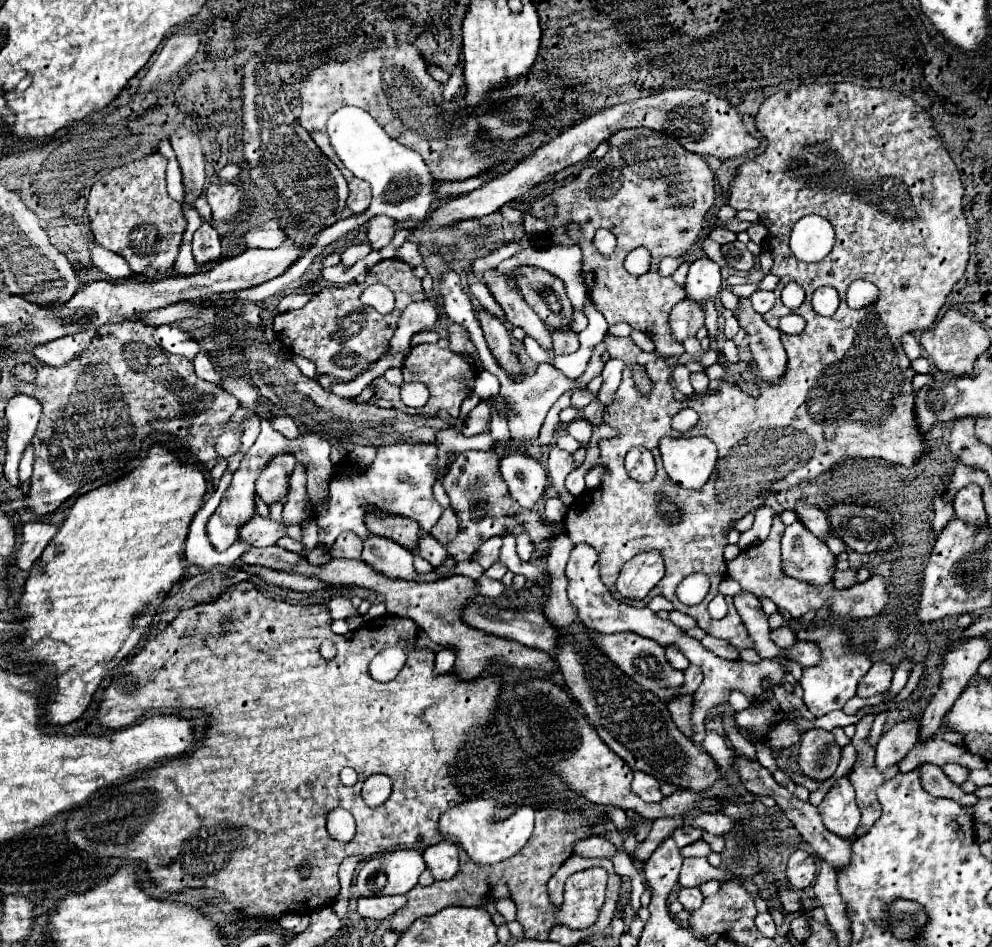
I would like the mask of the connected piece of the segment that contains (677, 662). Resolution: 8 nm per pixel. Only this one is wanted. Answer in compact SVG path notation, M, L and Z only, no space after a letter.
M666 648L668 652L668 662L674 666L674 668L680 668L680 670L686 670L690 666L688 660L684 660L684 654L682 652L676 652L676 648Z

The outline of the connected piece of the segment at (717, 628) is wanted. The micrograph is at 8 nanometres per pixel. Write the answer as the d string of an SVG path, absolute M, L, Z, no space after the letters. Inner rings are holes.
M848 82L808 84L792 92L776 92L774 96L766 98L756 114L756 128L766 140L766 150L760 156L746 160L736 170L736 176L730 182L728 204L736 210L754 210L760 214L762 222L768 222L768 236L764 246L768 242L774 258L770 272L776 274L780 282L774 290L776 304L762 316L764 322L770 328L778 328L780 318L788 312L800 314L806 320L802 334L780 336L788 352L788 376L780 380L780 384L758 384L762 388L758 398L744 394L738 386L722 382L720 390L716 392L676 400L670 378L672 370L662 356L656 356L654 352L646 354L630 338L616 338L606 332L602 340L606 344L606 352L612 358L624 360L626 364L642 364L654 382L654 390L650 396L640 396L632 384L630 370L626 368L622 372L622 384L616 392L614 404L608 414L604 414L604 422L614 426L618 434L610 440L600 440L600 458L596 462L608 468L608 476L604 476L600 488L588 490L576 498L564 518L572 542L586 542L598 552L600 578L610 588L610 592L614 592L612 586L618 576L618 568L628 558L640 552L658 550L664 558L666 574L644 600L636 602L636 606L646 606L654 596L662 594L674 604L676 610L696 618L698 626L706 628L708 634L724 638L736 648L752 648L752 640L732 604L732 598L726 596L728 614L722 620L712 620L706 610L706 604L718 594L718 586L726 578L726 562L722 558L722 550L728 546L726 532L734 528L742 516L764 506L768 496L786 492L802 482L818 478L840 458L860 456L884 458L902 466L914 464L926 444L924 436L916 432L916 422L912 420L914 372L910 368L908 356L902 350L902 336L906 332L932 328L940 308L946 302L946 296L966 270L970 248L970 226L962 210L964 186L960 182L958 168L938 136L932 116L914 104L914 100L908 96L880 88L862 88ZM808 212L820 212L820 216L828 216L836 228L836 244L832 252L822 262L814 264L796 260L788 248L788 228L792 228L796 220ZM858 278L870 280L880 294L874 306L852 310L846 304L846 290ZM788 282L800 284L806 292L806 300L796 310L788 310L780 300L780 292ZM820 286L832 286L840 294L840 306L834 316L820 316L810 306L810 294ZM680 408L694 408L700 414L698 424L688 432L688 436L712 438L718 448L716 468L704 488L696 492L688 492L672 484L662 468L658 452L660 438L666 434L676 434L670 428L670 420ZM632 446L644 446L654 452L658 472L650 484L632 480L624 470L624 456ZM666 498L680 508L680 522L668 522L660 516L658 504ZM696 572L702 572L710 578L710 594L698 606L686 606L676 598L676 586L686 576Z

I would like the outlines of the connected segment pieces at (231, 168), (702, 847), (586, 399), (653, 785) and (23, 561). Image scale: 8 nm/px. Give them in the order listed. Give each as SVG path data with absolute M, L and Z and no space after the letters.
M229 162L218 174L218 179L221 181L227 181L230 182L233 179L235 179L240 171L241 171L241 165L239 166L239 163L237 162Z
M696 840L694 844L688 844L682 848L682 856L690 858L690 856L708 856L712 850L704 840Z
M586 389L575 390L571 396L571 403L577 409L582 409L586 404L590 404L594 398Z
M634 770L634 780L632 780L632 790L644 800L644 802L660 802L664 796L660 792L660 782L650 776L644 774L640 770Z
M26 522L22 526L22 546L20 552L16 552L16 564L22 570L28 570L44 552L48 542L56 536L56 532L58 532L58 524Z

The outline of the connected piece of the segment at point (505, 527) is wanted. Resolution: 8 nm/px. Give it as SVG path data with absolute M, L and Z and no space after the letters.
M490 448L486 452L468 450L468 452L462 452L452 462L452 468L442 478L444 490L450 496L452 508L456 508L456 512L460 516L460 532L446 546L448 554L454 556L456 562L470 560L472 554L474 554L474 550L484 540L488 540L490 536L496 536L496 534L502 536L502 534L508 534L508 532L518 534L522 530L526 530L530 534L530 540L536 544L538 550L542 550L544 554L548 554L548 544L542 544L542 542L550 540L552 528L546 528L542 524L542 518L540 518L538 512L520 508L508 496L508 488L504 488L504 482L500 480L500 474L498 474L498 464L500 464L500 458L496 454L496 448Z

